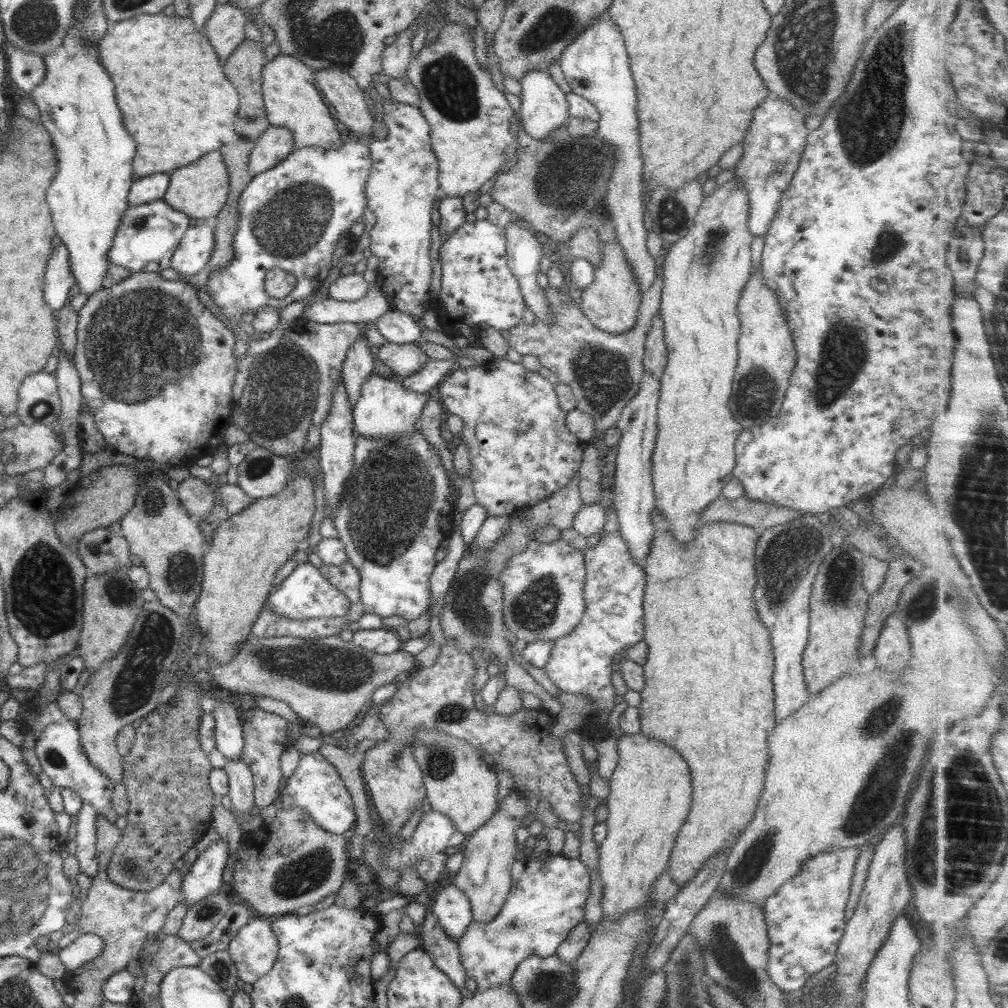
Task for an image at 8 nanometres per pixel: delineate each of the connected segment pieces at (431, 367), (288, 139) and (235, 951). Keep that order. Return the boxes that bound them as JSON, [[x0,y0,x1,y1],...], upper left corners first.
[[401,359,453,393],[249,126,295,176],[227,915,278,984]]

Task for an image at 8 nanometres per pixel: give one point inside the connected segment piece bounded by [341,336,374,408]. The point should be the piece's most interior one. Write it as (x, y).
(357, 365)

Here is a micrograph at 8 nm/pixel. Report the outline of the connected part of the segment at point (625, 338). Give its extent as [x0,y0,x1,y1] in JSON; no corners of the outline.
[507,275,663,441]

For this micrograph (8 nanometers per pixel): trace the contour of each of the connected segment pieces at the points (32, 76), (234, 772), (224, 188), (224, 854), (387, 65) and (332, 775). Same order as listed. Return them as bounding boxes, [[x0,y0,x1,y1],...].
[[2,42,46,97],[223,759,255,821],[163,150,229,222],[181,838,230,907],[381,32,411,77],[278,751,357,836]]

